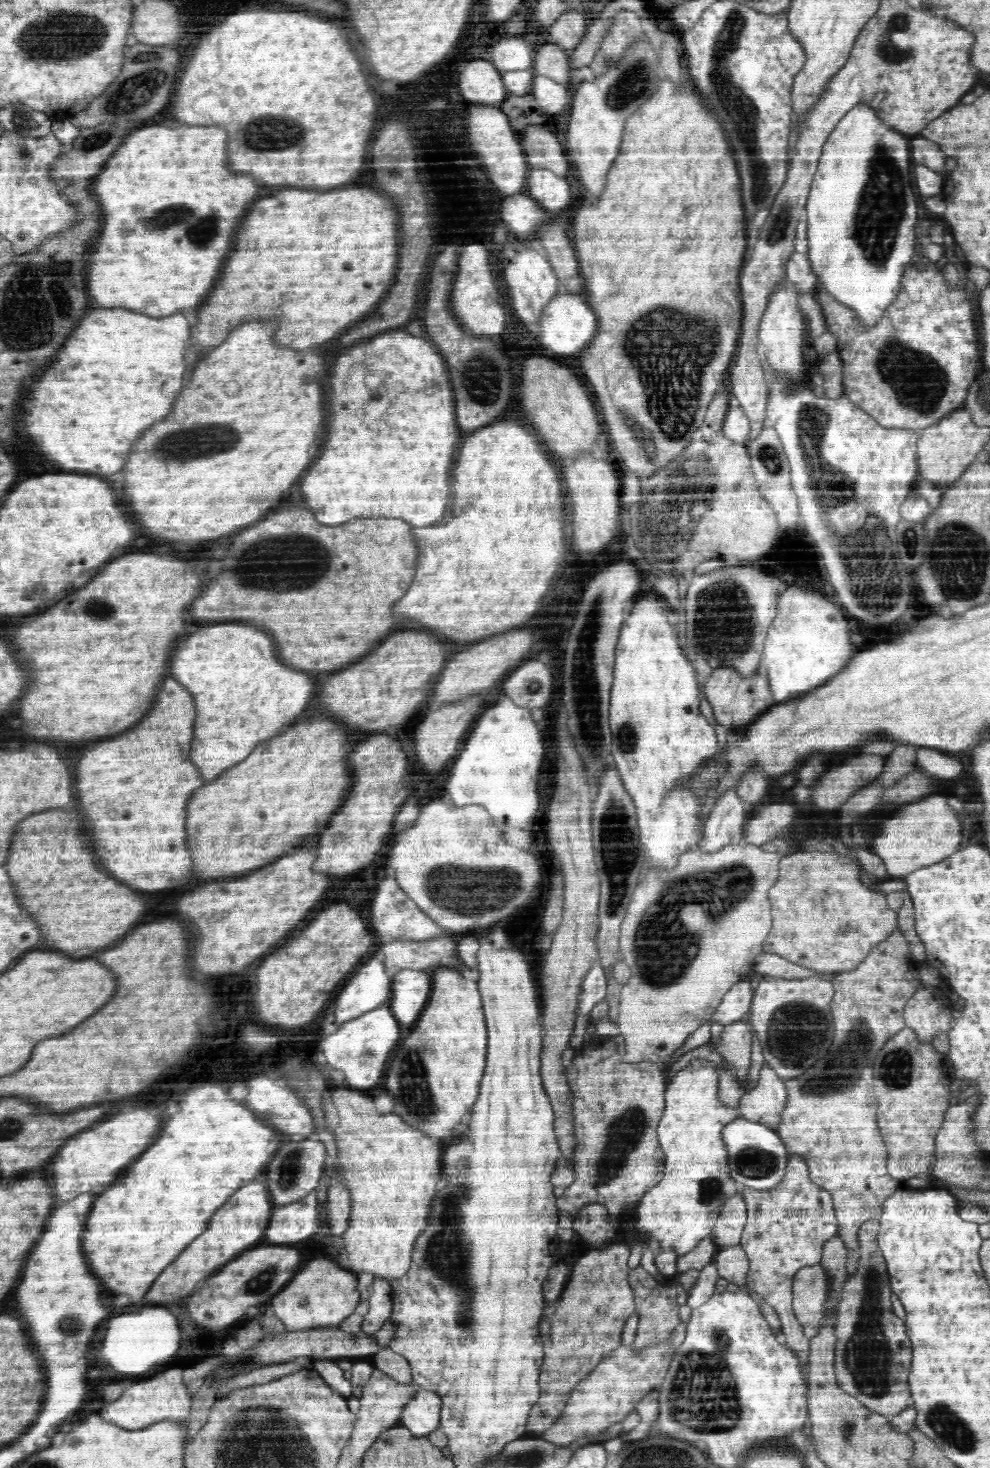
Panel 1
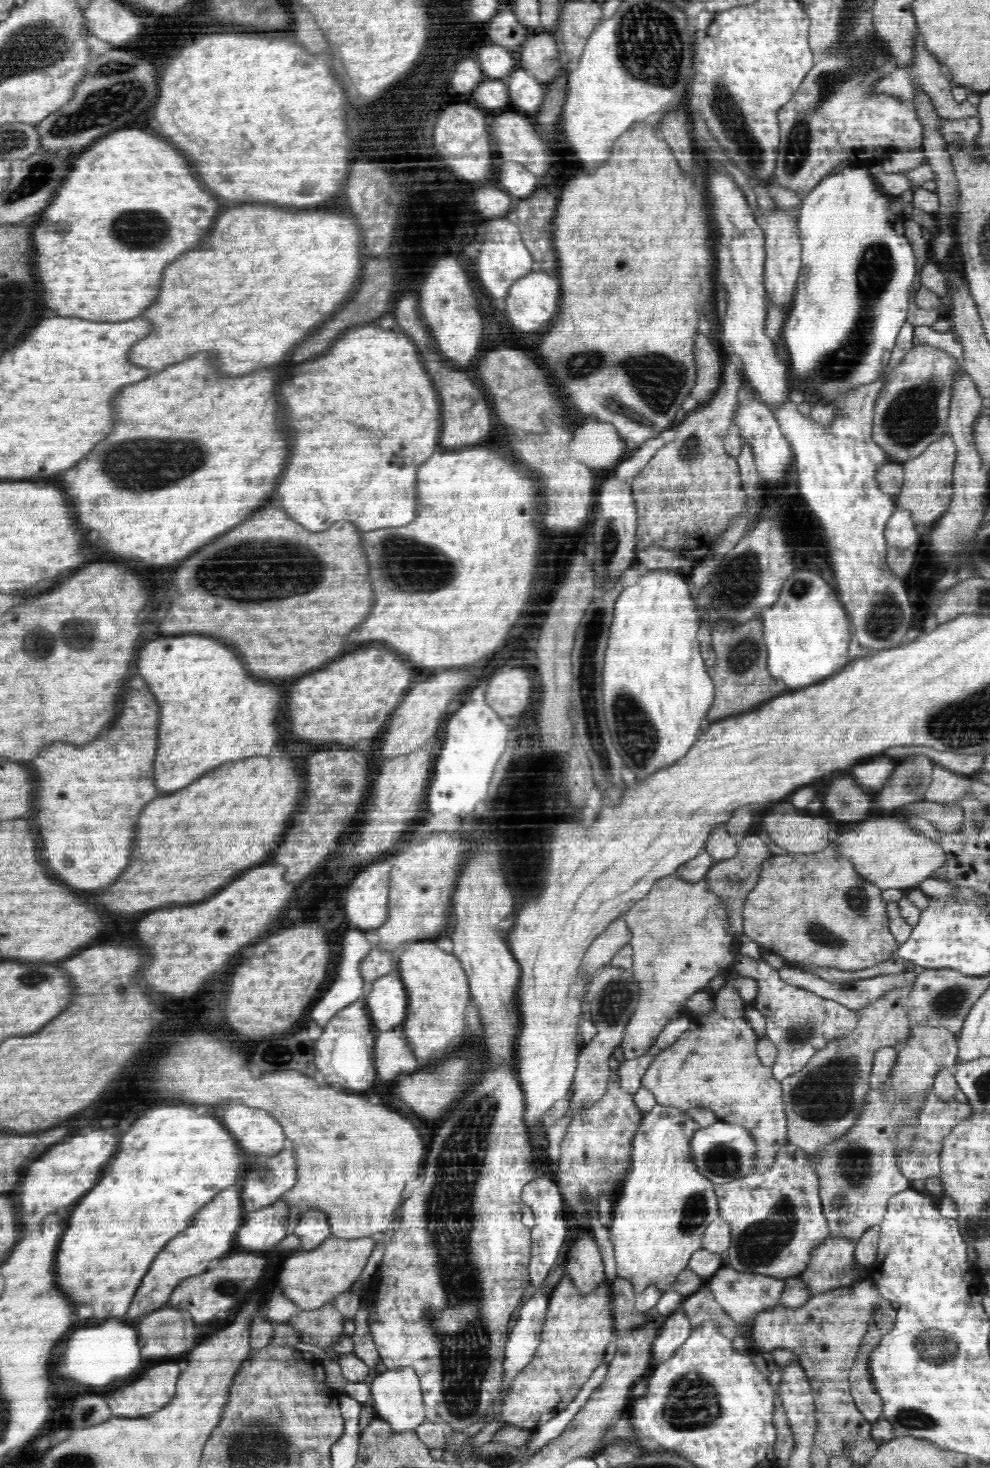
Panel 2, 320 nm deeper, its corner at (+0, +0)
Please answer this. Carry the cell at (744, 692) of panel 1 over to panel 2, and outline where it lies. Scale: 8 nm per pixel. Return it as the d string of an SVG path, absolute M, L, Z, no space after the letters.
M760 616L740 627L728 627L728 623L722 623L711 632L711 638L717 663L707 670L715 690L714 700L706 716L707 723L716 718L736 716L738 712L762 705L786 690L780 680L772 680L768 673Z

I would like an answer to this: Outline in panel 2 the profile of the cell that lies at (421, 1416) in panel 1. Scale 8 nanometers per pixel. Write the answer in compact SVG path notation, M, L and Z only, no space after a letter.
M412 1368L387 1370L377 1376L370 1386L375 1403L375 1415L388 1421L396 1432L415 1431L426 1421L427 1407L423 1400L421 1380Z

